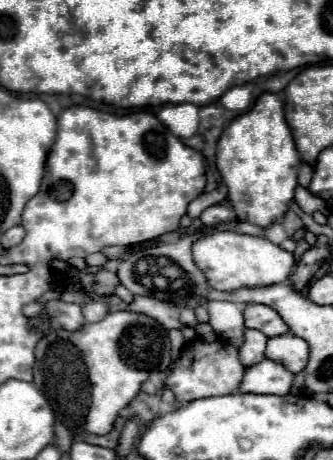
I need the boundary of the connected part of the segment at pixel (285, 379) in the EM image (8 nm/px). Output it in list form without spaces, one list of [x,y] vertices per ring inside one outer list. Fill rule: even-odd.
[[[263,360],[245,372],[237,392],[287,396],[291,392],[291,382],[293,374],[285,366],[271,360]]]

